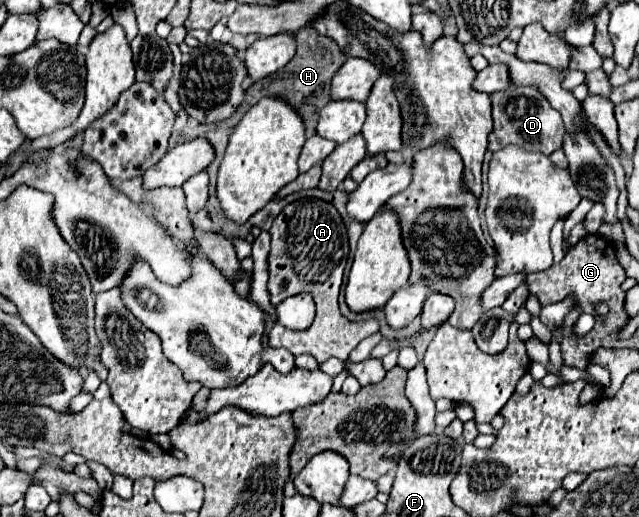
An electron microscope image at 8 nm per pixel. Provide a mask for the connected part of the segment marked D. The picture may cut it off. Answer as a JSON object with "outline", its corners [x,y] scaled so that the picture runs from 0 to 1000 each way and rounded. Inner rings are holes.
{"outline":[[[793,170],[768,182],[768,201],[772,201],[772,251],[765,259],[765,290],[778,294],[797,279],[818,282],[822,290],[831,294],[847,294],[847,298],[862,298],[878,286],[881,279],[881,259],[884,244],[881,232],[875,228],[875,217],[859,205],[859,197],[837,174],[837,170]]]}

